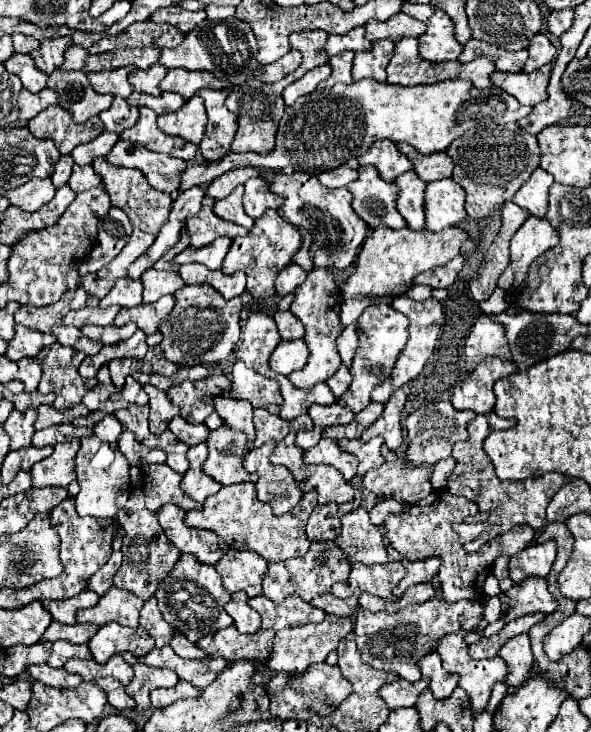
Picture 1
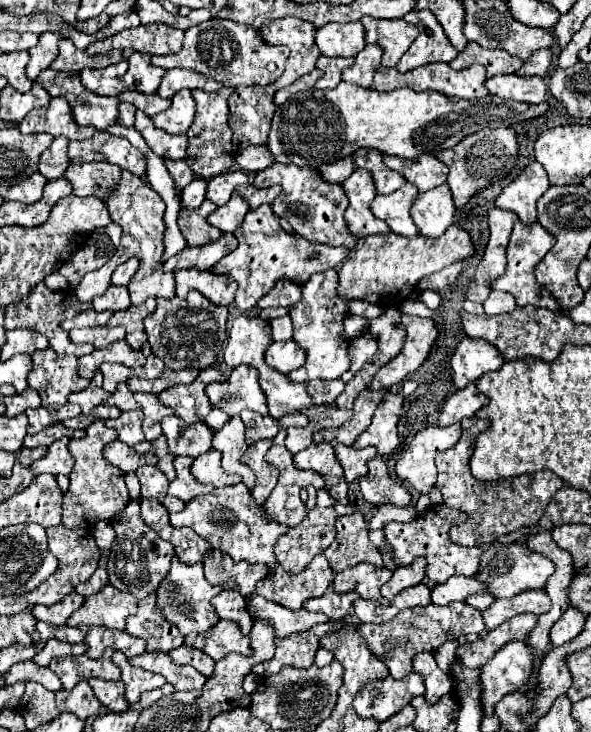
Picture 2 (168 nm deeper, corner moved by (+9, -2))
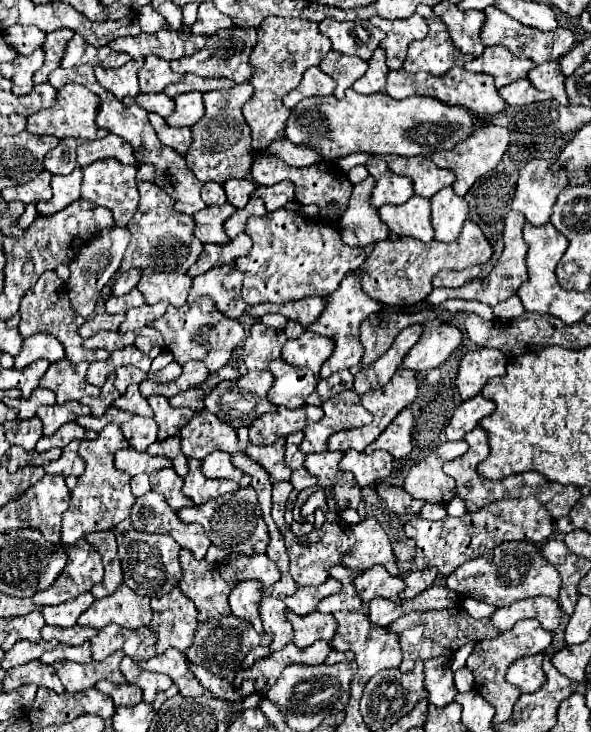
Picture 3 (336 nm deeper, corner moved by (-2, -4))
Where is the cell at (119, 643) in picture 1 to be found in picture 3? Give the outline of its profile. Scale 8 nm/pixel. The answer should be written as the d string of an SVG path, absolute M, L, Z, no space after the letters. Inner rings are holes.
M106 625L98 631L92 643L92 659L104 661L114 651L124 651L134 661L146 661L156 655L156 633L150 627L124 629L118 625Z

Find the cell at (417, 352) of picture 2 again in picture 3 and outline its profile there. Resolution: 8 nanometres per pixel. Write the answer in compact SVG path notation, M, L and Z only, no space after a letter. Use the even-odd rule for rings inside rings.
M424 323L422 337L408 351L404 359L404 369L414 369L418 373L440 367L462 343L462 331L450 323Z

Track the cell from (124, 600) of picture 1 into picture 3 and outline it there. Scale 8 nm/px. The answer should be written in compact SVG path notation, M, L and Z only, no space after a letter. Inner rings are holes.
M120 585L110 597L96 599L80 617L78 625L102 629L116 623L126 629L140 629L150 623L150 597L136 595L128 585Z

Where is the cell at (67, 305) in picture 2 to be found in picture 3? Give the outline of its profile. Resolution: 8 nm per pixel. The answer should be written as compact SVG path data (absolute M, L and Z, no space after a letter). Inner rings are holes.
M54 271L42 273L40 279L36 281L36 285L28 291L28 295L24 295L24 299L20 303L20 315L22 315L22 319L20 319L22 337L32 337L36 333L50 333L64 345L66 357L76 355L76 353L80 353L80 349L84 349L78 329L86 319L76 315L76 311L72 311L68 293L64 291L64 281Z

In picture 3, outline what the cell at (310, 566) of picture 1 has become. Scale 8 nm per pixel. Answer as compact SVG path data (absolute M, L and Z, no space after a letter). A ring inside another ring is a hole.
M330 577L330 579L328 579L326 583L322 583L320 587L300 587L300 589L296 591L296 595L284 599L284 603L286 603L286 607L288 607L290 611L294 611L296 615L308 615L308 613L316 611L316 605L318 605L324 597L328 597L328 595L332 595L332 593L336 593L336 591L340 591L340 581L336 581L336 579Z

